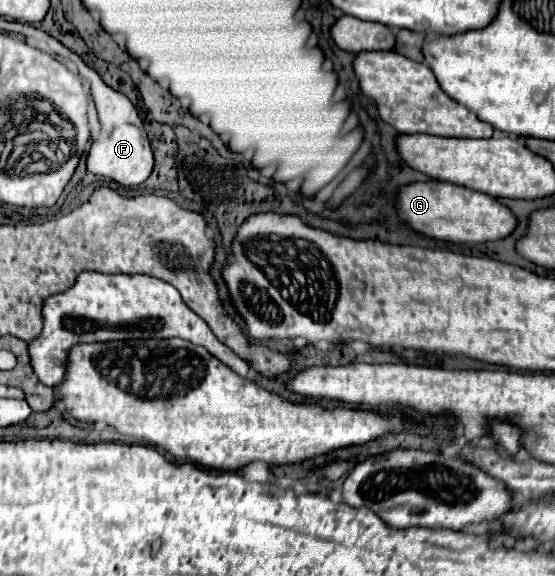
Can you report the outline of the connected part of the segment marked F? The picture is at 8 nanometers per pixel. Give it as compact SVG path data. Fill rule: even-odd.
M88 70L88 80L90 80L92 98L96 102L98 118L102 122L102 130L86 152L86 170L96 176L120 182L124 186L136 186L150 176L152 166L154 166L152 148L146 138L142 120L140 120L134 104L124 94L106 86L94 70Z

